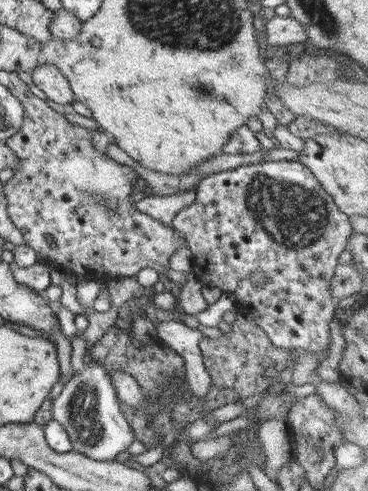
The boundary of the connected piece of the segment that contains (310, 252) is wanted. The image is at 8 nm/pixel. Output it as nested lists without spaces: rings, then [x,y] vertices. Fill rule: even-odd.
[[[297,160],[280,161],[260,161],[257,164],[246,164],[238,166],[235,169],[209,174],[195,185],[195,199],[193,203],[179,210],[170,223],[183,237],[187,247],[193,256],[191,271],[197,276],[197,279],[203,285],[217,287],[221,292],[229,292],[235,295],[235,310],[243,318],[253,321],[269,339],[271,345],[277,349],[285,350],[305,350],[311,353],[322,355],[328,347],[330,333],[328,324],[334,316],[335,301],[331,299],[330,283],[337,265],[339,253],[347,248],[348,237],[351,233],[347,216],[334,204],[332,197],[319,185],[311,170],[299,163]],[[255,270],[262,271],[265,274],[266,281],[262,285],[253,285],[250,280],[250,273]]]

